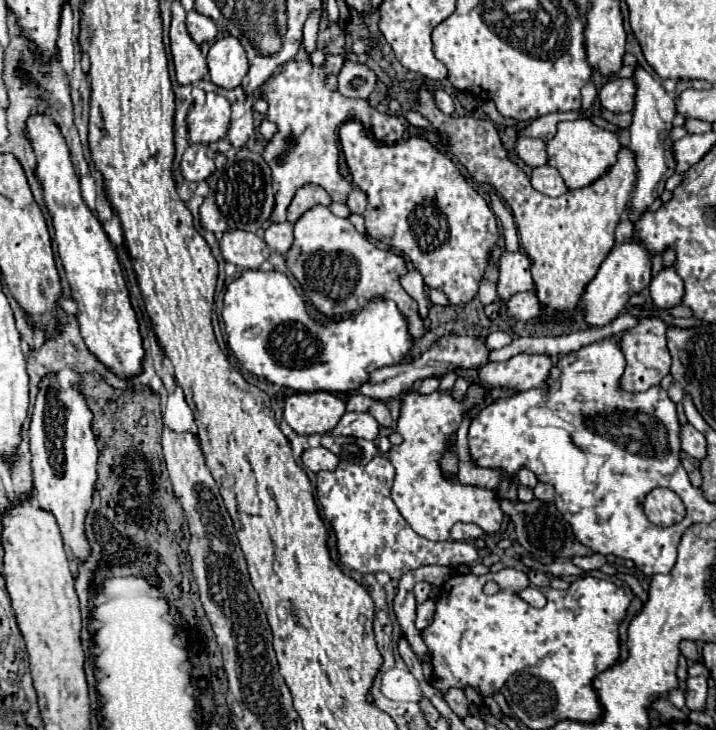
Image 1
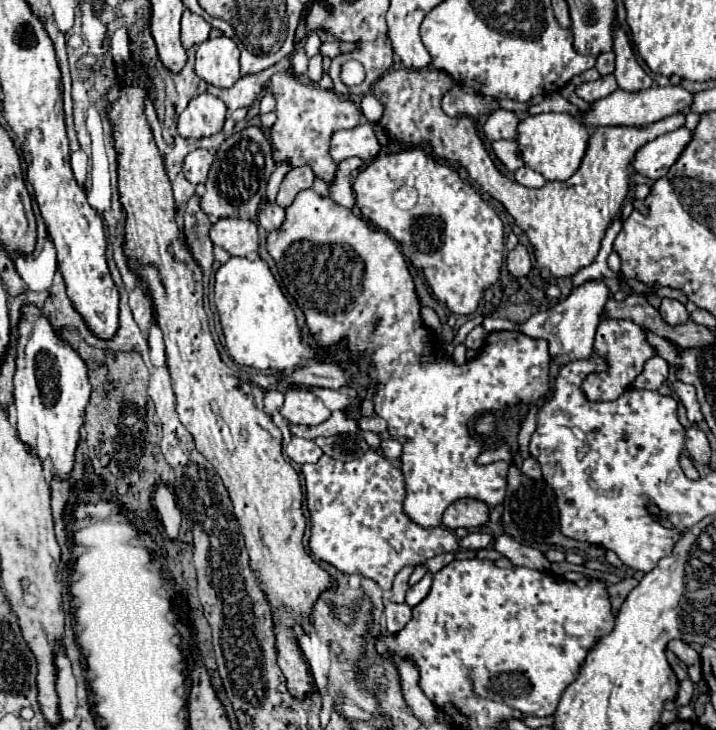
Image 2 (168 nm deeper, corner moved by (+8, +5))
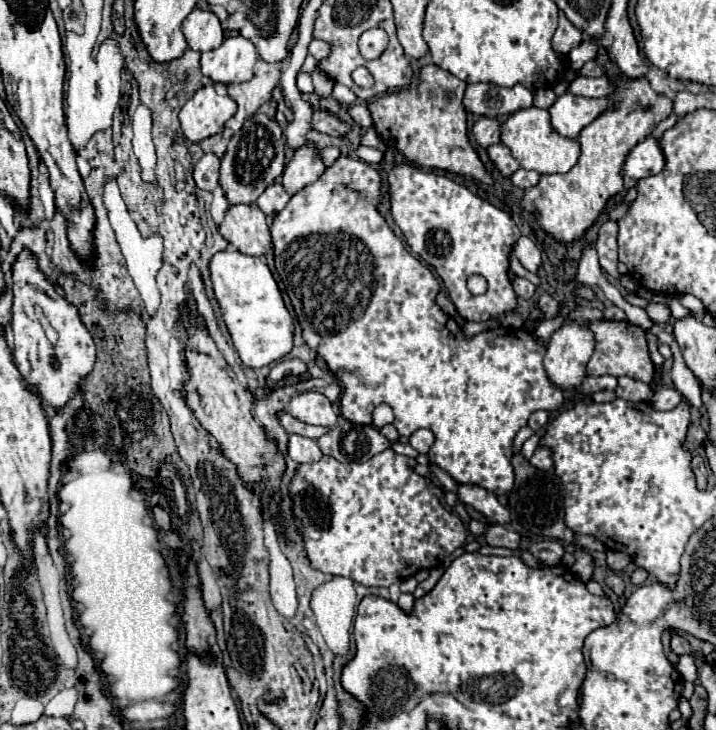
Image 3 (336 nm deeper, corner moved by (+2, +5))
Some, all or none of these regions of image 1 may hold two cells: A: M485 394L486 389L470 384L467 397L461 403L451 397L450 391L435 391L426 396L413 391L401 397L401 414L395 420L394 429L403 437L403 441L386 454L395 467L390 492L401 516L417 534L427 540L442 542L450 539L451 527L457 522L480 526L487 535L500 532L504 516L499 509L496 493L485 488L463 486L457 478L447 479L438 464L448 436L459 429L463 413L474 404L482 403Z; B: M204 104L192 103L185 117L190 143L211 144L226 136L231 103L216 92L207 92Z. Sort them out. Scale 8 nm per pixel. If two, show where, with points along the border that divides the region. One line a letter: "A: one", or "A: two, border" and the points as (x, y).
A: one
B: one

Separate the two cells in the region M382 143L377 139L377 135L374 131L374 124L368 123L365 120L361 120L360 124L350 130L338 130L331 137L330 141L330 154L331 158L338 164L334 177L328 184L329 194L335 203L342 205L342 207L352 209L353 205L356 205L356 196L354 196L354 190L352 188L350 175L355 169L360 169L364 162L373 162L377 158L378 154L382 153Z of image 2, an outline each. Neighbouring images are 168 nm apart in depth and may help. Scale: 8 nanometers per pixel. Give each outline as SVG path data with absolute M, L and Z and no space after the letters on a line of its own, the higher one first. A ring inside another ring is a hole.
M361 120L350 130L338 130L331 137L330 154L336 164L349 157L359 157L363 162L373 162L382 153L382 143L377 139L374 124Z
M349 157L339 162L335 175L328 184L328 197L342 207L352 209L351 207L356 205L356 196L349 178L351 173L355 169L359 170L362 165L364 165L363 159L359 157Z

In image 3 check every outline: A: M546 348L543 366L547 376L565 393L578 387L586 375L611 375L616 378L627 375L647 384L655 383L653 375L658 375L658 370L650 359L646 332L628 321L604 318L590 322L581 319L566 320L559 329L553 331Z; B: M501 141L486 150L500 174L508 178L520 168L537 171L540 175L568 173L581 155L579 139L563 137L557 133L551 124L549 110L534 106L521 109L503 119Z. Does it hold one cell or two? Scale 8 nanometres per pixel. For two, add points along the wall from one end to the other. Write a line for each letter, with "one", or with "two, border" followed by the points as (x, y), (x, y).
A: two, border (588, 322), (586, 326), (593, 334), (594, 347), (590, 359), (586, 363), (586, 374)
B: two, border (502, 141), (512, 154), (521, 167)

